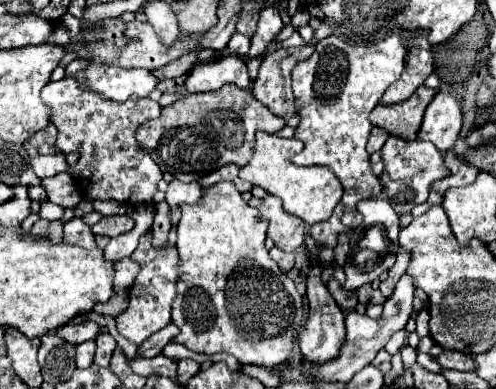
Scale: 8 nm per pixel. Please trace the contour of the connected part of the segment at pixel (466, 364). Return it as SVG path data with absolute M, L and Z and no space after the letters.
M442 351L438 357L438 363L446 369L456 369L456 371L474 371L476 361L472 355L460 353L460 351Z

